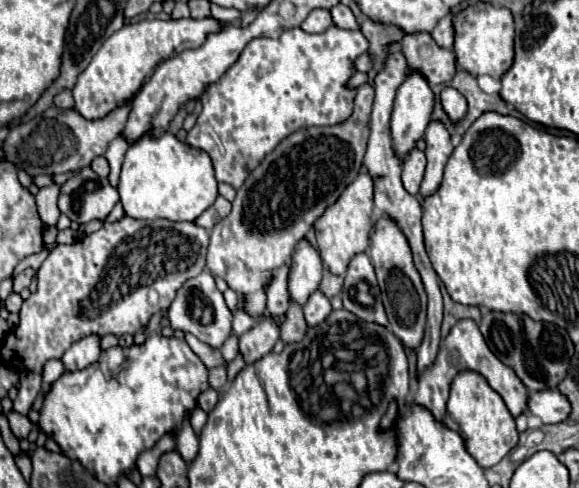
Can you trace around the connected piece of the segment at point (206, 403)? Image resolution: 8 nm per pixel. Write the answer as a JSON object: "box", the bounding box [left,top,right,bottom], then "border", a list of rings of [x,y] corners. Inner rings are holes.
{"box":[198,388,218,412],"border":[[[208,388],[206,392],[202,392],[202,394],[200,394],[198,406],[200,406],[204,412],[210,412],[216,404],[218,404],[218,392],[216,392],[214,388]]]}

